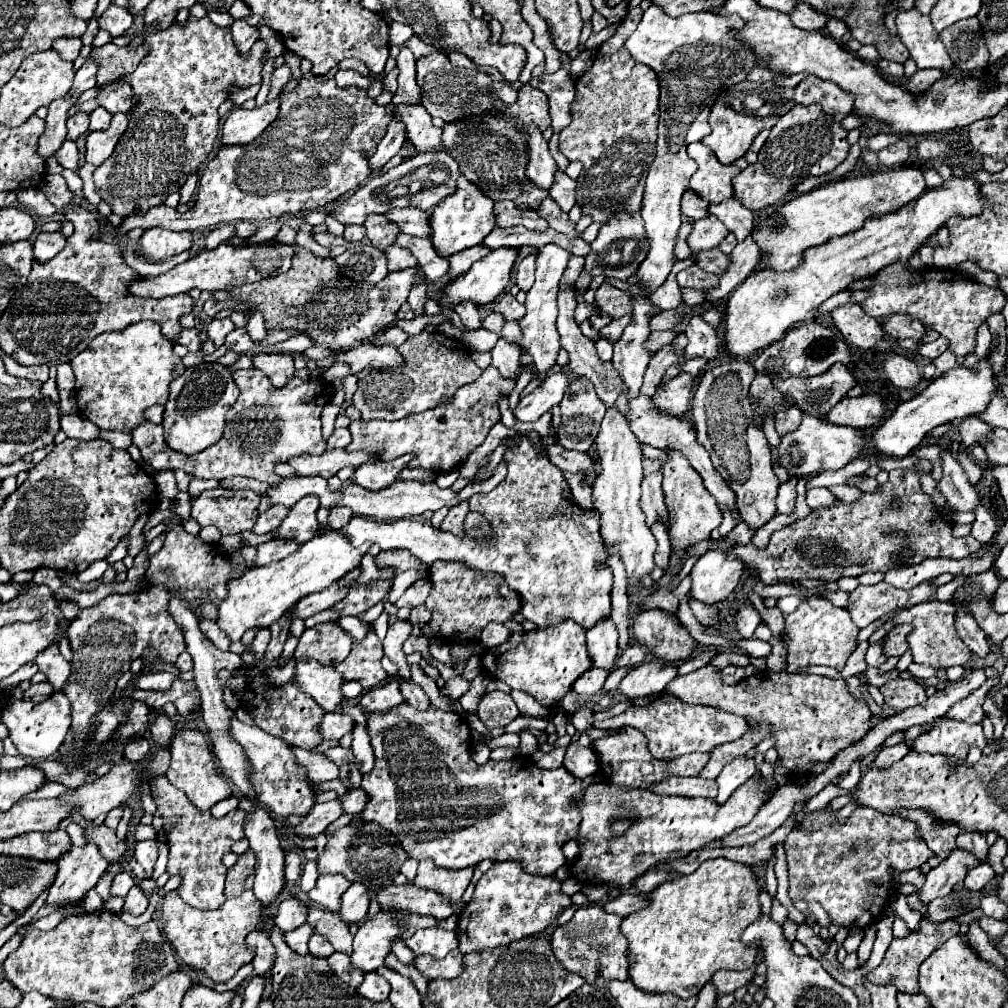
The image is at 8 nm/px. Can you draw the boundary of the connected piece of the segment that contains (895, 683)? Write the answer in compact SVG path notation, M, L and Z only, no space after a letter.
M888 680L880 686L880 692L890 708L906 710L912 706L918 706L926 700L926 692L922 684L914 680Z

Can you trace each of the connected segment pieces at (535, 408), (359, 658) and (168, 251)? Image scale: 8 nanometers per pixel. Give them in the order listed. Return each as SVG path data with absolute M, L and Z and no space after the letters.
M554 372L544 386L536 388L534 392L526 394L520 404L514 408L514 416L520 422L534 422L538 420L542 414L550 412L552 406L560 404L566 388L570 384L570 378L564 372Z
M368 630L362 642L352 642L352 650L346 656L344 662L336 666L338 672L346 676L347 681L356 680L362 684L364 691L369 691L374 686L380 686L386 682L388 676L380 664L384 652L382 652L382 642L374 634L374 630Z
M150 228L140 238L142 256L150 262L164 262L184 250L192 248L190 232L172 232L166 228Z

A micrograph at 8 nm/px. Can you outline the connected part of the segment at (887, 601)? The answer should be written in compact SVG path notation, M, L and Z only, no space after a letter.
M886 582L876 584L876 586L860 586L858 590L850 592L848 612L852 616L852 622L858 628L864 628L886 612L930 600L934 592L936 588L932 588L928 582L918 584L912 590L896 590Z

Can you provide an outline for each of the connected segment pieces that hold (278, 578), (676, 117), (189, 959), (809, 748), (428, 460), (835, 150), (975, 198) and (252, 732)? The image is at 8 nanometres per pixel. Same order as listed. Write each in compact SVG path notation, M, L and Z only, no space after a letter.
M328 530L312 538L310 542L302 544L294 554L286 556L284 560L272 562L268 566L250 568L240 580L232 580L226 600L216 600L218 614L220 614L218 620L220 630L224 630L232 642L238 642L242 634L254 626L268 628L298 600L302 600L308 594L322 592L332 582L340 580L350 570L358 568L362 556L368 554L370 546L372 544L364 542L360 548L356 548L340 532Z
M650 6L636 32L626 40L626 48L636 62L648 64L660 82L660 126L656 142L656 160L648 172L642 218L646 222L646 234L650 250L646 260L640 264L636 276L640 286L654 292L660 288L676 258L674 240L682 224L680 198L688 186L690 176L698 164L686 154L690 142L698 142L712 132L708 124L710 110L718 94L732 84L744 82L748 72L758 66L758 54L750 46L736 40L736 34L746 26L740 16L718 16L712 12L694 12L678 18L670 18L660 6Z
M248 850L238 858L238 862L228 868L228 894L224 904L218 910L206 912L186 904L178 892L168 892L162 900L162 920L164 920L164 934L168 936L170 944L176 948L180 960L194 968L206 972L212 982L226 982L230 980L240 966L252 962L254 950L246 946L246 936L252 930L262 928L264 922L264 904L254 896L252 890L244 888L244 878L254 874L256 856Z
M704 666L686 676L678 676L676 680L672 680L672 684L668 684L666 690L688 704L713 706L733 714L740 714L744 718L752 716L756 722L760 722L758 732L752 730L740 740L722 744L720 748L712 750L710 762L706 764L704 772L700 772L700 776L708 780L710 778L714 780L728 762L746 754L760 740L764 740L768 728L774 728L776 732L774 748L778 750L778 756L784 760L784 766L788 768L790 778L794 780L798 776L808 774L808 770L816 760L828 762L840 750L860 742L872 728L872 712L868 704L864 704L854 694L850 694L844 680L834 680L826 676L812 676L812 674L788 676L786 672L764 670L744 678L736 686L730 686L722 680L722 676L714 668Z
M492 366L482 372L480 380L460 388L460 392L456 392L456 396L448 404L442 404L440 408L426 410L422 414L412 414L394 422L386 422L386 420L352 422L350 424L352 442L348 444L346 452L368 450L380 456L380 460L396 460L404 454L414 454L416 458L412 460L412 464L408 464L408 468L422 466L434 470L436 474L450 472L462 466L470 456L470 452L484 442L490 428L500 420L498 404L496 404L498 396L510 394L512 388L514 388L514 380L504 380L502 376L498 376L496 368Z
M820 104L794 106L772 128L766 144L758 154L758 162L742 170L734 180L734 198L750 210L762 210L778 204L796 184L810 176L822 176L842 164L848 156L850 144L846 142L848 130L838 120L824 114Z
M952 178L952 180L944 182L940 188L926 190L918 200L914 200L912 204L906 204L898 212L892 212L892 214L880 216L880 218L870 218L870 220L864 222L864 226L860 230L850 232L846 236L836 236L836 238L832 238L824 246L816 246L816 248L806 250L804 260L794 270L776 272L776 270L764 268L764 270L752 272L748 276L748 280L744 280L730 294L728 304L726 304L726 316L724 316L726 332L724 332L724 340L726 340L728 352L732 356L738 356L738 358L750 358L754 352L774 344L794 324L804 322L804 320L806 322L812 320L814 318L814 308L818 308L832 294L842 292L854 280L862 280L862 278L874 276L874 272L878 272L886 264L892 264L896 260L908 260L914 254L914 250L920 248L926 242L926 238L930 238L950 216L974 216L976 212L980 212L980 204L984 204L984 200L980 200L978 184L972 178L964 178L964 180Z
M232 720L232 736L236 736L236 742L244 746L244 752L252 764L252 784L256 788L260 804L264 804L270 812L276 816L306 816L312 806L316 804L318 790L306 776L306 768L296 764L296 756L292 752L292 746L280 738L274 738L266 734L264 730L256 726L246 726L240 720Z

